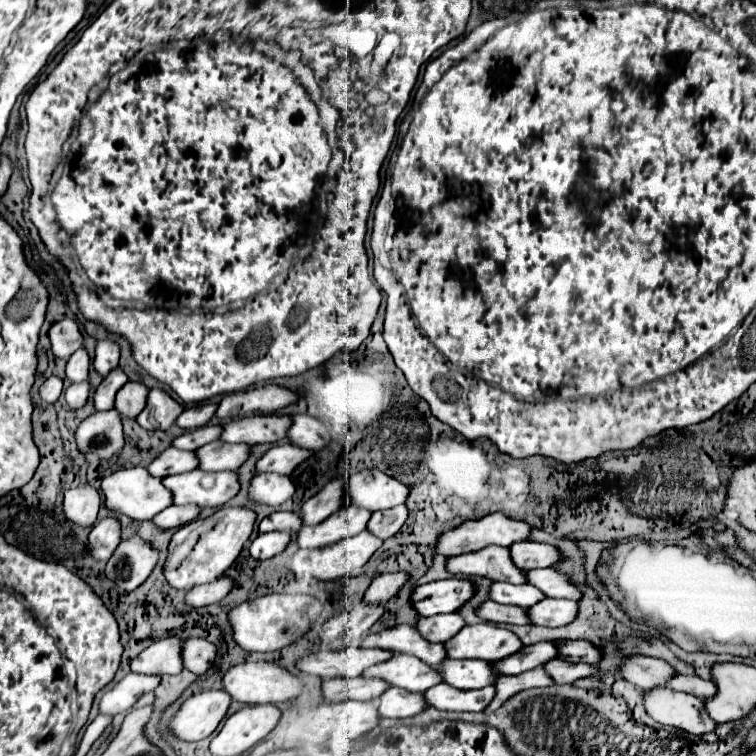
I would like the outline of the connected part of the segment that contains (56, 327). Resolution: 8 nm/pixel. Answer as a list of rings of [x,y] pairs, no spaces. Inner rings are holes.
[[[65,318],[57,324],[53,324],[49,330],[49,338],[51,338],[53,354],[57,358],[65,358],[65,360],[83,344],[83,334],[79,332],[77,322],[71,318]]]

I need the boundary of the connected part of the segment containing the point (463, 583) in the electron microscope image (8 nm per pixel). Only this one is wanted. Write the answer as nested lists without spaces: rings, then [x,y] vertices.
[[[459,578],[421,584],[413,592],[413,606],[421,616],[459,612],[459,608],[473,598],[475,590],[475,582]]]

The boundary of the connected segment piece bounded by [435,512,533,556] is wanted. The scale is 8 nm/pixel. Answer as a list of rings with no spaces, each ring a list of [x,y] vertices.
[[[501,512],[487,514],[479,520],[469,520],[455,530],[445,532],[435,546],[437,554],[459,556],[467,552],[481,550],[489,544],[511,546],[515,542],[527,542],[533,526],[523,520],[507,518]]]

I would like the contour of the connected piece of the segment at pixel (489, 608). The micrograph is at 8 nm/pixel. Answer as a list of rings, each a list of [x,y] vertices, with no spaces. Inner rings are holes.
[[[493,600],[485,602],[479,610],[477,610],[479,618],[487,620],[487,622],[493,622],[493,624],[517,624],[517,626],[525,626],[525,624],[531,624],[529,618],[525,616],[527,612],[519,606],[501,606]]]

